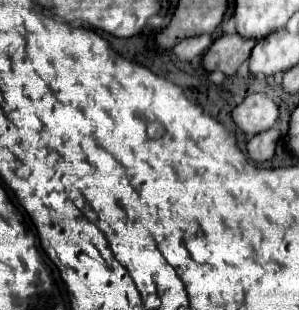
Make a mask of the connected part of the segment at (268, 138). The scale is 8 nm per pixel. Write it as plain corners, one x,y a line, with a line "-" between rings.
278,128
264,130
264,132
256,134
254,138
250,138
250,142
248,142
248,154
250,154
250,158
254,162
270,160
274,156
274,152
276,152
278,138
280,138
280,130

